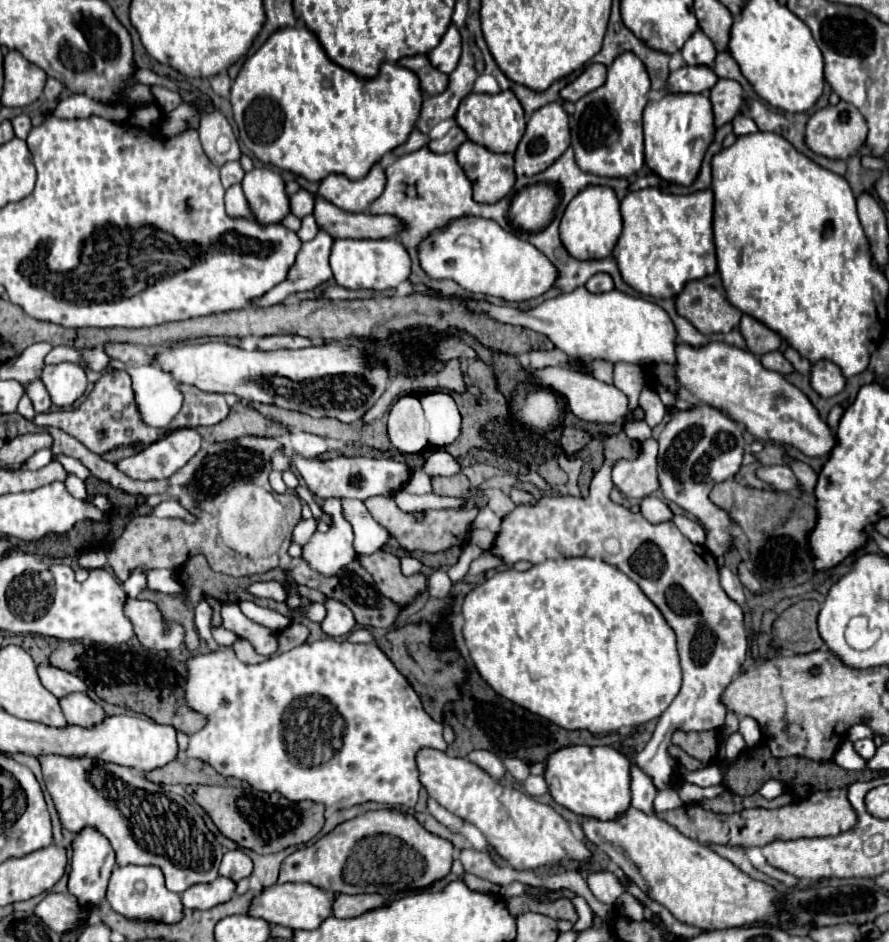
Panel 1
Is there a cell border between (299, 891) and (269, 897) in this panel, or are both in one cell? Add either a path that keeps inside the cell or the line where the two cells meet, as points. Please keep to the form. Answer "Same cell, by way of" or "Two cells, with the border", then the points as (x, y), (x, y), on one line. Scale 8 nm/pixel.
Same cell, by way of (284, 889)

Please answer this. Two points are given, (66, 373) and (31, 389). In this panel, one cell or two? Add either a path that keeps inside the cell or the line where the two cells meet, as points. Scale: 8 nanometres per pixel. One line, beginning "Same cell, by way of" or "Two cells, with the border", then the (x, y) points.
Two cells, with the border (41, 379), (41, 381), (44, 383), (44, 386), (46, 387), (46, 390), (48, 391), (48, 394), (50, 394), (53, 408)

